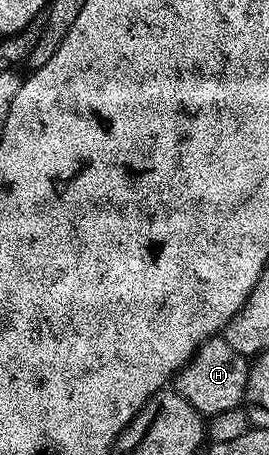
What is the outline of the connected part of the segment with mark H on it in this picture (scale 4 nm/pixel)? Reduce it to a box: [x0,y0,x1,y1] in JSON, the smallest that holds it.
[175,337,251,417]

